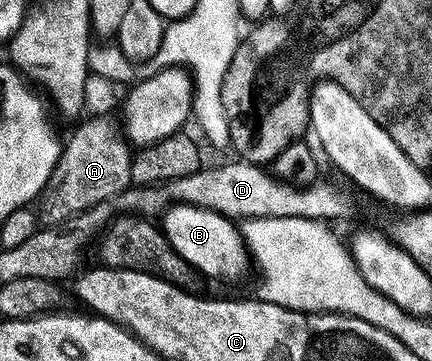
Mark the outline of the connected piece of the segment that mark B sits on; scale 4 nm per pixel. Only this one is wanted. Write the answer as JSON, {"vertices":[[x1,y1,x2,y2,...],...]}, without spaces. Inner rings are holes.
{"vertices":[[177,204,167,209,161,216,161,227,166,234,167,240,173,246,173,250,179,257,190,266,196,273,208,276,211,280,239,280,249,268,249,253,247,243,243,240,242,231,234,228,232,221,221,215,220,212,205,210,188,204]]}

